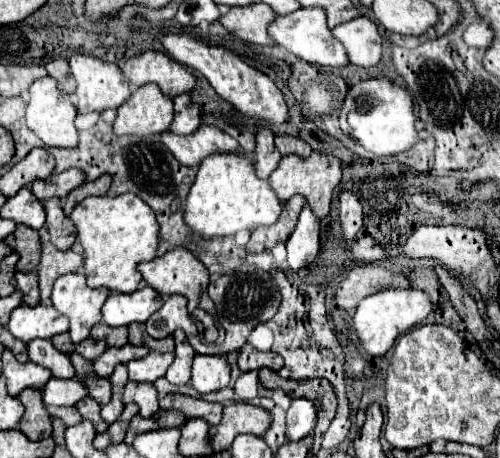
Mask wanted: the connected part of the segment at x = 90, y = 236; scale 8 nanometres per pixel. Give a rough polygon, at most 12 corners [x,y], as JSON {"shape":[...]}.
{"shape":[[134,194],[70,214],[88,288],[130,294],[158,222]]}

